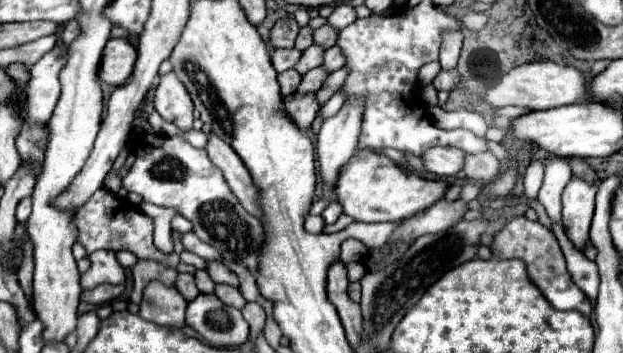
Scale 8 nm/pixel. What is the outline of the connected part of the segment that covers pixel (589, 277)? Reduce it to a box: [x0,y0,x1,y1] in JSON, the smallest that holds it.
[551,221,599,301]

